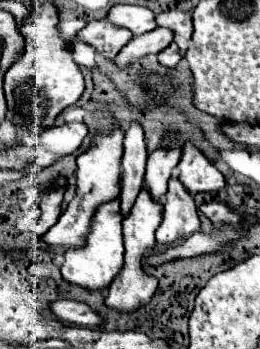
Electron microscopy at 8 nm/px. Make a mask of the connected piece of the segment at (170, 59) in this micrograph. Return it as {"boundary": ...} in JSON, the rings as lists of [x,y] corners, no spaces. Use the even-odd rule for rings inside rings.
{"boundary":[[[176,43],[168,45],[164,51],[158,53],[158,61],[160,61],[164,67],[168,67],[168,69],[176,67],[176,63],[178,63],[180,59],[182,59],[182,55],[180,55],[180,49],[178,49]]]}

